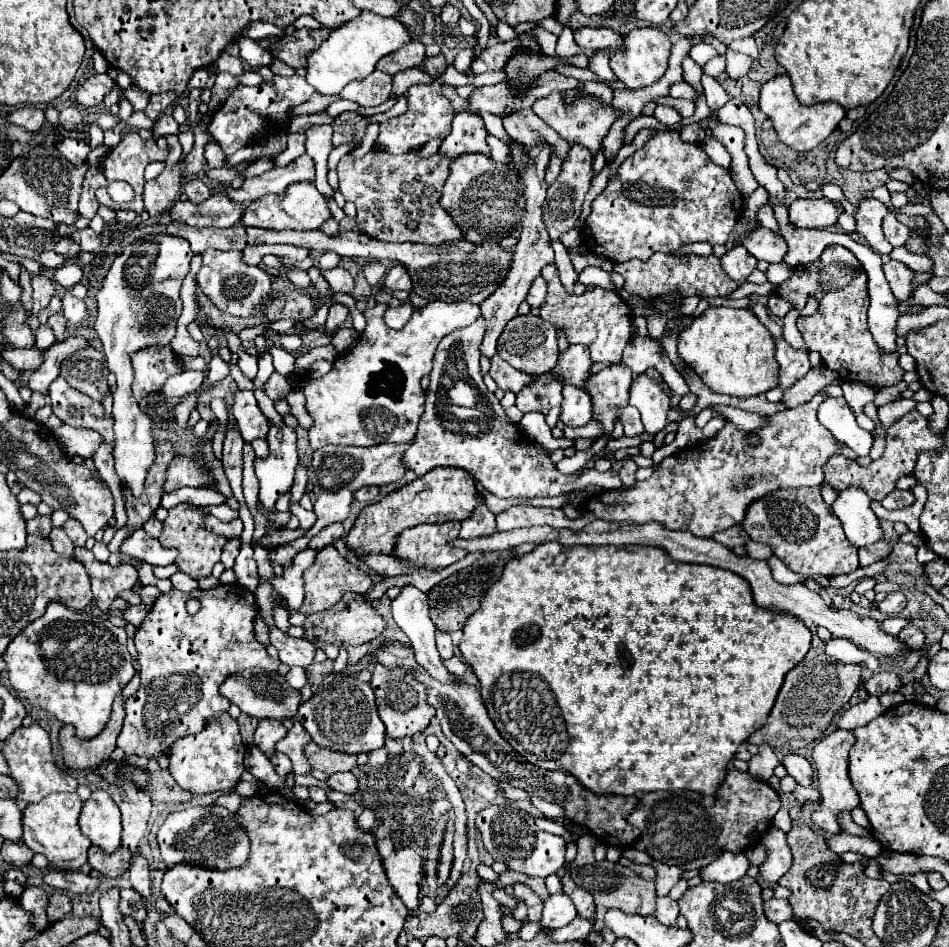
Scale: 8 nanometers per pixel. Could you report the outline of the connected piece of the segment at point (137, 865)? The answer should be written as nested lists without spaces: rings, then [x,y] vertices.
[[[135,856],[131,868],[129,868],[129,874],[131,874],[131,886],[145,898],[149,900],[151,898],[151,878],[149,878],[149,866],[147,866],[147,860],[141,858],[141,856]]]

